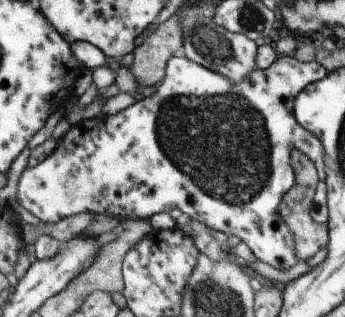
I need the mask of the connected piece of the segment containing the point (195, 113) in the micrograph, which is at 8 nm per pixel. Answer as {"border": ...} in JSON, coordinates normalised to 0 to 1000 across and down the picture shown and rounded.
{"border":[[[533,170],[504,174],[478,215],[475,246],[464,256],[464,271],[452,293],[432,309],[394,319],[383,334],[354,344],[333,363],[293,366],[287,372],[238,379],[214,404],[197,410],[183,432],[165,445],[165,457],[148,492],[130,502],[119,517],[99,527],[81,527],[70,536],[64,558],[52,574],[49,634],[58,650],[78,662],[90,681],[104,681],[130,703],[159,703],[174,691],[226,672],[307,672],[345,694],[420,691],[467,669],[487,672],[501,656],[516,656],[533,675],[533,685],[565,691],[600,710],[612,726],[635,726],[661,744],[687,744],[701,763],[710,763],[736,798],[745,820],[757,820],[800,852],[832,855],[867,830],[855,798],[855,757],[849,732],[823,700],[809,650],[829,606],[846,593],[855,571],[855,549],[843,521],[846,473],[878,479],[919,527],[925,555],[922,587],[916,590],[916,656],[904,656],[904,694],[919,703],[945,703],[954,691],[954,656],[948,647],[948,587],[942,577],[942,479],[928,438],[910,429],[893,407],[875,404],[855,375],[849,350],[855,309],[896,265],[930,256],[954,227],[916,189],[878,199],[852,177],[817,177],[794,192],[788,208],[774,218],[736,218],[725,224],[696,259],[670,256],[655,237],[620,227],[571,196],[554,192]]]}

